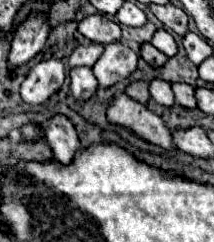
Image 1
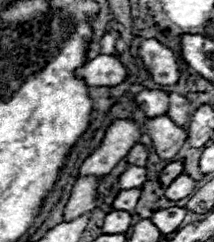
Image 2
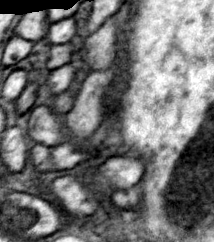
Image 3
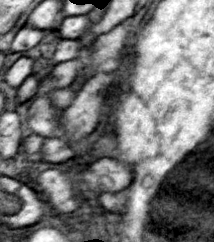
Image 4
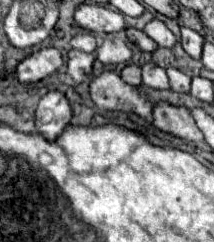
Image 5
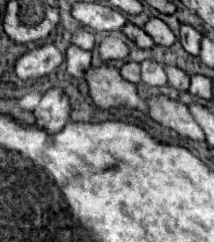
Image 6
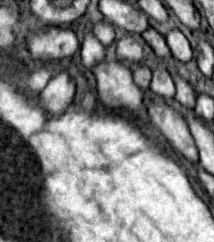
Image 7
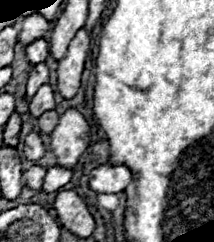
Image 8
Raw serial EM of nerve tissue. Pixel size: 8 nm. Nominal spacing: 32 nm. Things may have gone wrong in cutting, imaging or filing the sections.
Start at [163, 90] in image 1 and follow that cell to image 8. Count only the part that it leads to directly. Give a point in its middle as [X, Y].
[43, 101]

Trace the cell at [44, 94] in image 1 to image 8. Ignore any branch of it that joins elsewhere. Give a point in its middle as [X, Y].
[74, 214]

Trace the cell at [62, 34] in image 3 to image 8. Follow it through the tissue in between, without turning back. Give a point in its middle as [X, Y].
[36, 51]

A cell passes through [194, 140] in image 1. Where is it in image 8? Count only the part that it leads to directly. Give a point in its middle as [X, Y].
[71, 66]

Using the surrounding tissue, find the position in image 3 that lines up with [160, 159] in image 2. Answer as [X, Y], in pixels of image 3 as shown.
[44, 103]

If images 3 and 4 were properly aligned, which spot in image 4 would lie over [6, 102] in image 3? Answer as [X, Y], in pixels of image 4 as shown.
[10, 86]

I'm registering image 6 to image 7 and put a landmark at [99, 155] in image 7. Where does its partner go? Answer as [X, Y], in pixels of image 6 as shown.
[107, 156]

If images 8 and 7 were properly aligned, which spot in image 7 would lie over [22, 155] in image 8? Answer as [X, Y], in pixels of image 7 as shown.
[129, 32]

